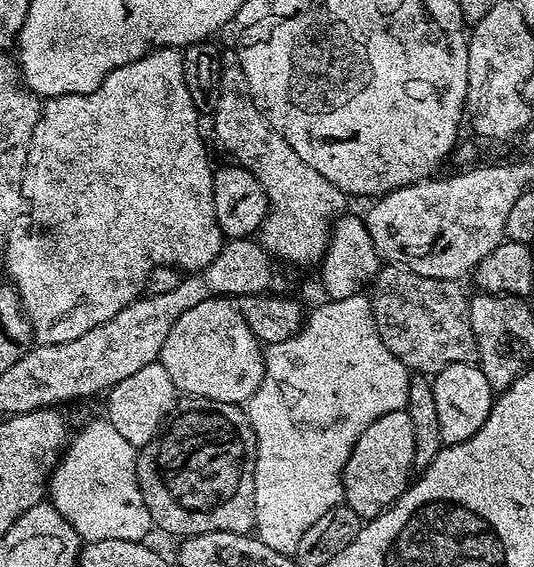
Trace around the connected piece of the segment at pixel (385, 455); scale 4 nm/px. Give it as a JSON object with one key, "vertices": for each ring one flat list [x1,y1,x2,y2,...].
{"vertices":[[406,410,382,414,382,418,378,418,378,422,370,422,362,438,354,442,354,450,344,467,343,503,354,510,361,521,373,520,408,489,414,472,413,462,414,425,410,423,410,414]]}

